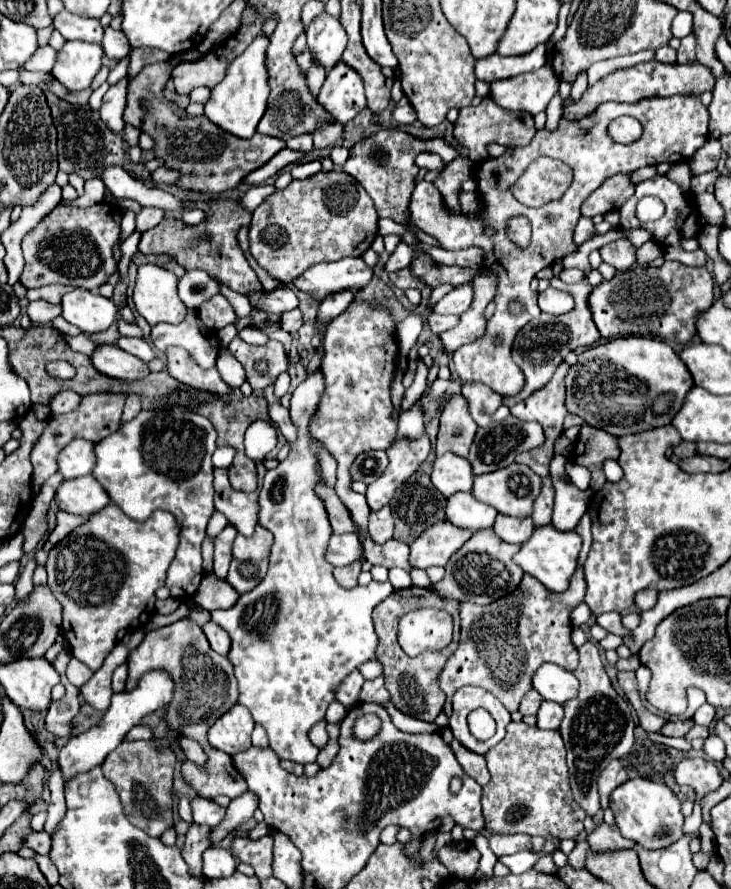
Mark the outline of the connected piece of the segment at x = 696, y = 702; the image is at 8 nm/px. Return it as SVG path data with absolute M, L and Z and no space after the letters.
M690 687L690 689L688 689L688 709L686 709L686 713L684 713L682 717L678 717L678 719L690 719L690 717L694 715L694 711L696 711L700 705L704 705L704 703L706 703L704 693L702 693L700 689L696 689L696 687Z

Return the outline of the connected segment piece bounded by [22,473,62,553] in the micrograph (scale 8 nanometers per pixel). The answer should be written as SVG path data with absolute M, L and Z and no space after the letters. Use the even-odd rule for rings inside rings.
M54 473L44 485L42 485L42 491L38 493L38 497L34 499L34 505L24 521L24 527L22 527L22 535L24 535L24 543L22 543L22 551L24 553L32 553L38 543L46 537L48 533L48 523L46 523L46 511L50 507L50 501L54 499L54 493L56 493L56 487L62 483L62 475Z

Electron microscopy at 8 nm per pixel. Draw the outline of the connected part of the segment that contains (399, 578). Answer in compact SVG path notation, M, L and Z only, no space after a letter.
M390 569L390 583L394 585L394 589L406 589L412 585L410 581L410 573L404 569Z

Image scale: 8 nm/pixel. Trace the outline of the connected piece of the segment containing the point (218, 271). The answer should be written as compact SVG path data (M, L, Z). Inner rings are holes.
M212 199L210 203L214 209L212 219L202 221L196 227L186 227L182 221L174 221L174 219L164 219L154 229L142 233L140 247L138 247L140 253L144 253L144 255L148 255L148 253L158 253L158 255L170 253L176 257L176 261L186 271L204 269L212 277L218 277L224 285L228 285L232 291L238 291L238 293L262 289L256 273L248 265L242 249L238 247L238 239L236 239L238 229L244 225L250 225L250 213L240 209L236 205L236 201L232 201L232 199Z

